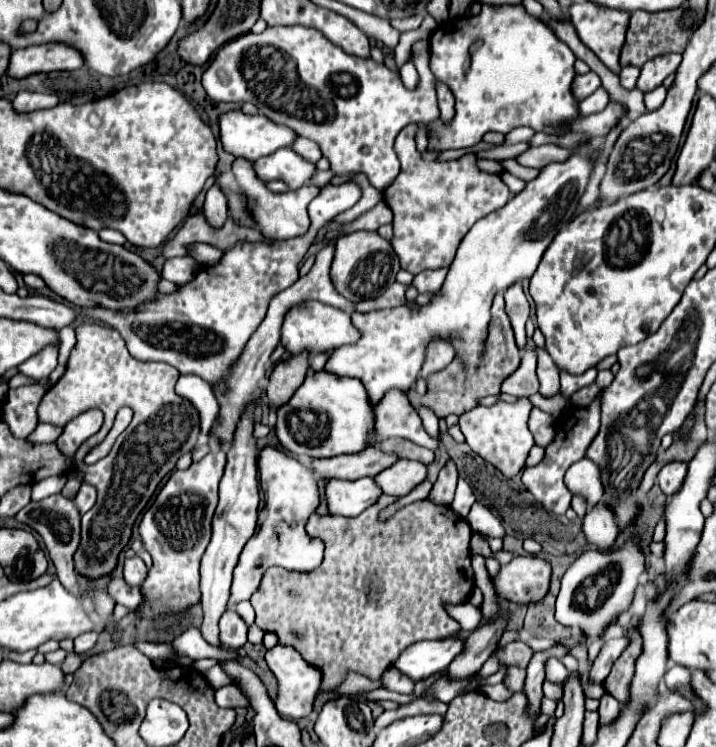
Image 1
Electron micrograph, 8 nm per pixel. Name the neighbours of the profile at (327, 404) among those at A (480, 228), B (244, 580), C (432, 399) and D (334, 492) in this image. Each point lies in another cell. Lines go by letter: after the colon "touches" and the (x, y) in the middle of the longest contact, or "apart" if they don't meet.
A: touches (358, 380)
B: touches (294, 455)
C: apart
D: apart

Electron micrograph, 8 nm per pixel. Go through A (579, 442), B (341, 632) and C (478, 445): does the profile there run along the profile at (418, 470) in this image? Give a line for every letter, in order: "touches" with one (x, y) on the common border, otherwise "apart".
A: apart
B: touches (390, 495)
C: apart

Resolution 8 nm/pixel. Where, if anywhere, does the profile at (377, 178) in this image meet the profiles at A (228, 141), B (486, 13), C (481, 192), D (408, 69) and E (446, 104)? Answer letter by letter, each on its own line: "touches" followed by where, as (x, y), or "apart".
A: touches (278, 123)
B: touches (428, 62)
C: touches (397, 156)
D: touches (418, 77)
E: touches (437, 99)

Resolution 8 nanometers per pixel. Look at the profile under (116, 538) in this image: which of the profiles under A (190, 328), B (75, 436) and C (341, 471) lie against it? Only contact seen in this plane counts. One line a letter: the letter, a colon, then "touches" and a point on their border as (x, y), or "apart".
A: touches (135, 357)
B: touches (93, 434)
C: apart

